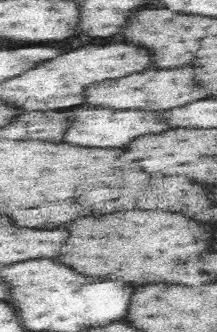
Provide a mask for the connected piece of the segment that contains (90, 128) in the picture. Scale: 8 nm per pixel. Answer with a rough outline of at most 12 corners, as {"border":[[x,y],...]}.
{"border":[[85,104],[62,110],[61,142],[119,148],[167,130],[157,112]]}

